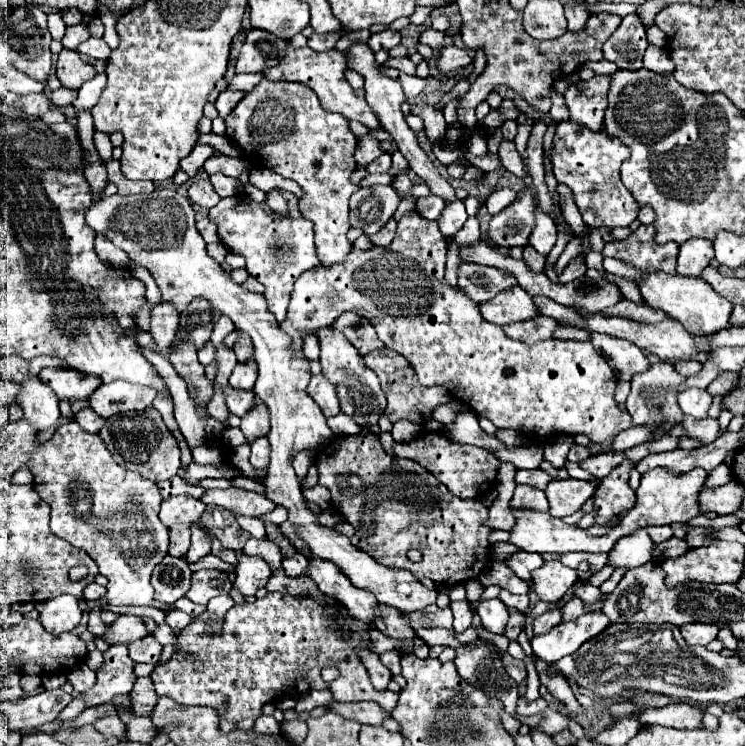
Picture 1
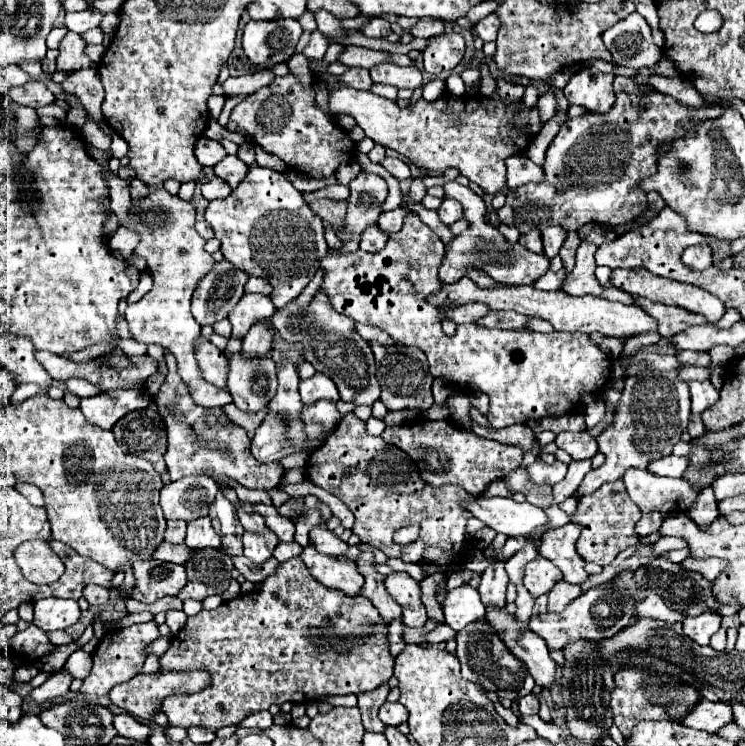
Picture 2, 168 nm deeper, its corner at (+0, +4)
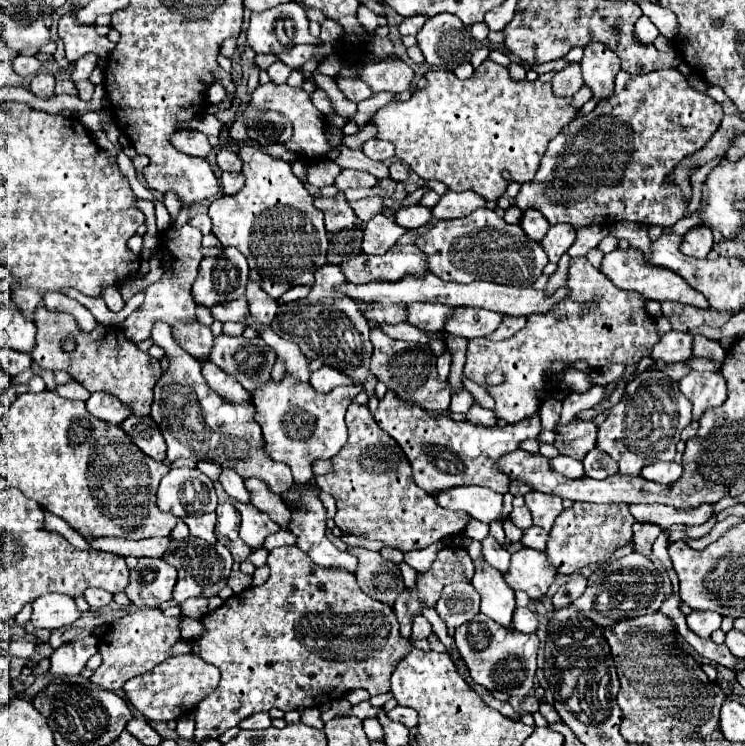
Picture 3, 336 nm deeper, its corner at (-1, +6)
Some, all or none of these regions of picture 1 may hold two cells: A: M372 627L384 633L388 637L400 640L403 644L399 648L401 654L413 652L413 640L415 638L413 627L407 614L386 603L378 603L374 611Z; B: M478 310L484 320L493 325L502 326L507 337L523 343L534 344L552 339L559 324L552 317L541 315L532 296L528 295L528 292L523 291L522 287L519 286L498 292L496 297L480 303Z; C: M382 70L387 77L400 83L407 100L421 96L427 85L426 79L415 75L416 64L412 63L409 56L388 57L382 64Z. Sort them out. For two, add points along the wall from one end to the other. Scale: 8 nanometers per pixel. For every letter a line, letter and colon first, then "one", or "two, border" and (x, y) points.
A: one
B: two, border (539, 313), (532, 318), (506, 323), (502, 326)
C: two, border (382, 67), (393, 67), (403, 72), (414, 74)

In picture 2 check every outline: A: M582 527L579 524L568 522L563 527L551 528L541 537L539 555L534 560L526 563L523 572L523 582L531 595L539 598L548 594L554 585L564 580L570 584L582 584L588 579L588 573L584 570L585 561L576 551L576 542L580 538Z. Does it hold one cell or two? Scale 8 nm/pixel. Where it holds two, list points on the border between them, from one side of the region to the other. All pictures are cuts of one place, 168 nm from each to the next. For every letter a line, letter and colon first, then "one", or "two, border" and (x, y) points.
A: two, border (539, 555), (552, 562), (562, 573), (563, 579)

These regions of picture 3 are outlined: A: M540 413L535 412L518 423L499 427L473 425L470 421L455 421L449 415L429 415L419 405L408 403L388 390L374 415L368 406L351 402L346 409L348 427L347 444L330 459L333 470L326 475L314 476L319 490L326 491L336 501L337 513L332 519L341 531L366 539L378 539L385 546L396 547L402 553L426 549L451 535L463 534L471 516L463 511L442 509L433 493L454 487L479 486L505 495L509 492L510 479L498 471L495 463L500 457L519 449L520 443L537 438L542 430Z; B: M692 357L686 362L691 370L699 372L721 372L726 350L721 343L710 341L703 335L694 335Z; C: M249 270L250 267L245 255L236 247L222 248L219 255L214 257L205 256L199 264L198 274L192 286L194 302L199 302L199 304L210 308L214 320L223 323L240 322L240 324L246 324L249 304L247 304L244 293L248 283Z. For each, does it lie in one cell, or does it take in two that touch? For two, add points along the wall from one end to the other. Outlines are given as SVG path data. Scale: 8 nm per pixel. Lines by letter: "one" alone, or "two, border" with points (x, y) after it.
A: two, border (374, 415), (374, 421), (396, 442), (405, 455), (410, 465), (414, 482), (431, 494)
B: two, border (693, 356), (714, 360), (720, 365)
C: two, border (243, 296), (231, 298), (210, 308)

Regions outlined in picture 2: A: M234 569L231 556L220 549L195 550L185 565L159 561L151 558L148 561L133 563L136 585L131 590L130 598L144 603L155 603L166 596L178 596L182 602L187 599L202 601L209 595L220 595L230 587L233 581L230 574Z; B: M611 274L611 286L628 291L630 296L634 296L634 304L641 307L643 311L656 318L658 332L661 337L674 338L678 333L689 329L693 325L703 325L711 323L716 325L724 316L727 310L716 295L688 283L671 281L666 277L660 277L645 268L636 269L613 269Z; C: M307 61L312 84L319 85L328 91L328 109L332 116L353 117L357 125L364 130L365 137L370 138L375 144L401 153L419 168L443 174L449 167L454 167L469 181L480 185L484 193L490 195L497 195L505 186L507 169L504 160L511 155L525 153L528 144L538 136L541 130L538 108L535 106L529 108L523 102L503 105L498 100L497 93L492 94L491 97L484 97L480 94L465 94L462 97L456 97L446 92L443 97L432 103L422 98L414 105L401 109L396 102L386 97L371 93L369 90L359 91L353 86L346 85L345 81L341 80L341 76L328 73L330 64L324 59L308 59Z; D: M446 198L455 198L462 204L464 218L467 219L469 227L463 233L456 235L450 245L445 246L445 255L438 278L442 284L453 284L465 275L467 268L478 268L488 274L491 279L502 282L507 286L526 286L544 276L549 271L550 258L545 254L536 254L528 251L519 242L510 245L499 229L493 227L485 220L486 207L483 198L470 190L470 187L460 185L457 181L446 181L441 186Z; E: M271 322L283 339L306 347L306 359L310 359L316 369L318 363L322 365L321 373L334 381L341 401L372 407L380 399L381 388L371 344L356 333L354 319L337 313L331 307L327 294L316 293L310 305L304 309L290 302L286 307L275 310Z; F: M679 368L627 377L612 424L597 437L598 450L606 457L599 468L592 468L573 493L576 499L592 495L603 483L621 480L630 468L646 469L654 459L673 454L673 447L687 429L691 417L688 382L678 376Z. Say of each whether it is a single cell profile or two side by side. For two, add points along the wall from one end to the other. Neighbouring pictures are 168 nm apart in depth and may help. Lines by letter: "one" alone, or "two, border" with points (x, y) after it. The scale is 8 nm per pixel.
A: two, border (185, 565), (186, 582), (177, 595)
B: two, border (634, 297), (641, 296), (665, 304), (680, 306), (689, 312), (701, 314), (707, 322)
C: one
D: one
E: one
F: one

